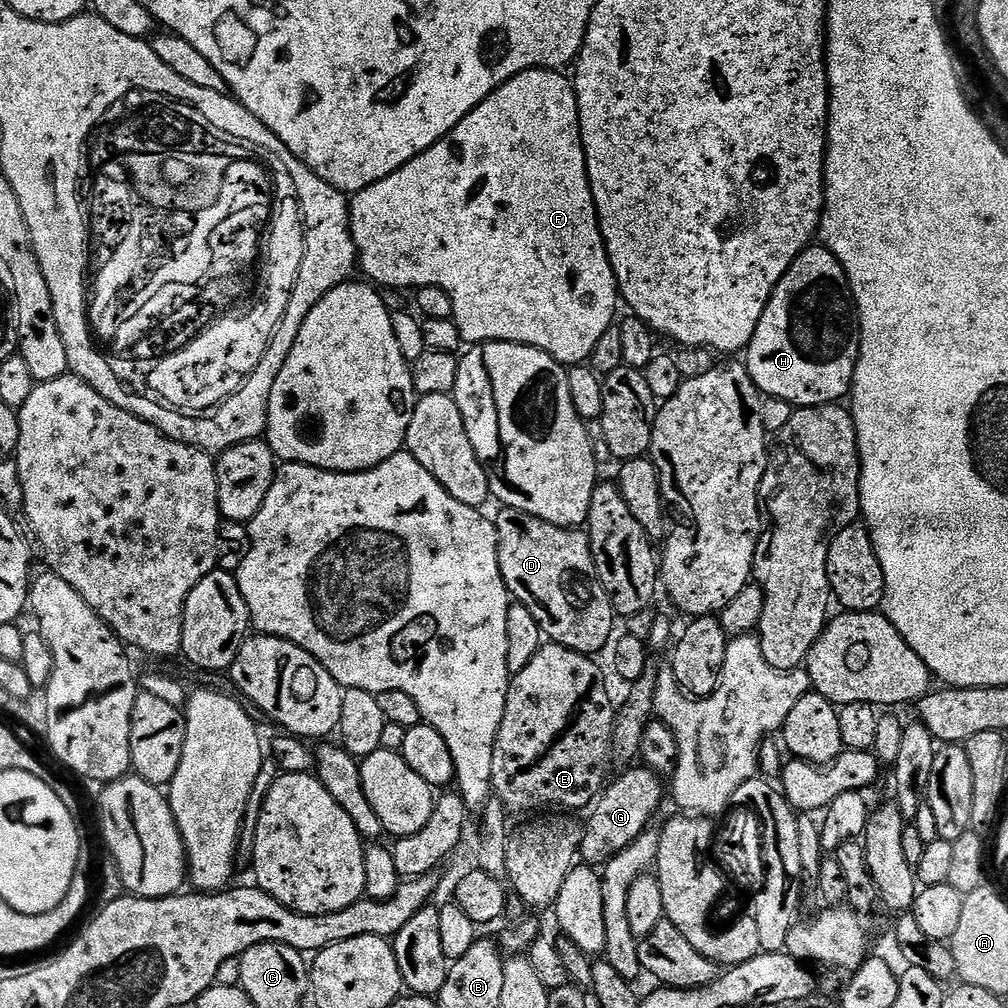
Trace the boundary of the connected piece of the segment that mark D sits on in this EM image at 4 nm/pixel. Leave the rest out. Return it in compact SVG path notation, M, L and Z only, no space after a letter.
M501 507L499 511L500 513L494 516L498 534L498 566L502 570L502 578L505 586L508 587L511 599L515 603L526 606L526 610L534 614L534 622L538 622L541 632L551 643L561 644L570 650L585 654L597 654L596 652L602 651L604 647L607 649L613 639L614 613L610 598L598 578L587 531L554 526L522 510Z

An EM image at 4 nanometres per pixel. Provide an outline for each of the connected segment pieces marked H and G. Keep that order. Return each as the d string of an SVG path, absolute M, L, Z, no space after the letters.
M809 246L792 263L790 270L786 270L773 290L766 310L762 310L762 318L758 318L758 330L754 330L754 338L746 349L750 378L765 397L782 398L796 408L834 404L843 401L852 391L859 353L860 311L856 308L846 270L830 249Z
M639 767L622 773L616 781L613 779L595 801L591 809L592 817L589 820L587 818L584 824L584 837L579 851L579 859L585 865L607 864L616 853L626 850L642 833L649 831L651 824L648 823L655 818L664 796L666 800L666 784L651 768Z

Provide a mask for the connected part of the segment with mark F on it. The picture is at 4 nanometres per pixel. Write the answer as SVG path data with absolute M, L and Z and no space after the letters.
M531 68L498 86L498 90L474 106L474 110L470 110L470 114L466 114L466 118L462 118L462 122L458 122L450 134L430 146L430 150L406 162L406 166L382 178L382 182L374 182L374 186L366 186L366 190L355 193L350 200L350 226L359 271L364 271L369 276L365 277L381 289L415 290L438 286L446 290L446 294L450 294L450 302L454 302L452 319L456 321L465 345L488 344L491 340L501 340L503 344L525 344L550 354L550 358L562 365L580 366L591 361L592 351L598 345L599 338L617 319L618 289L588 181L576 89L573 81L569 77L567 80L564 75L563 71L551 68Z

